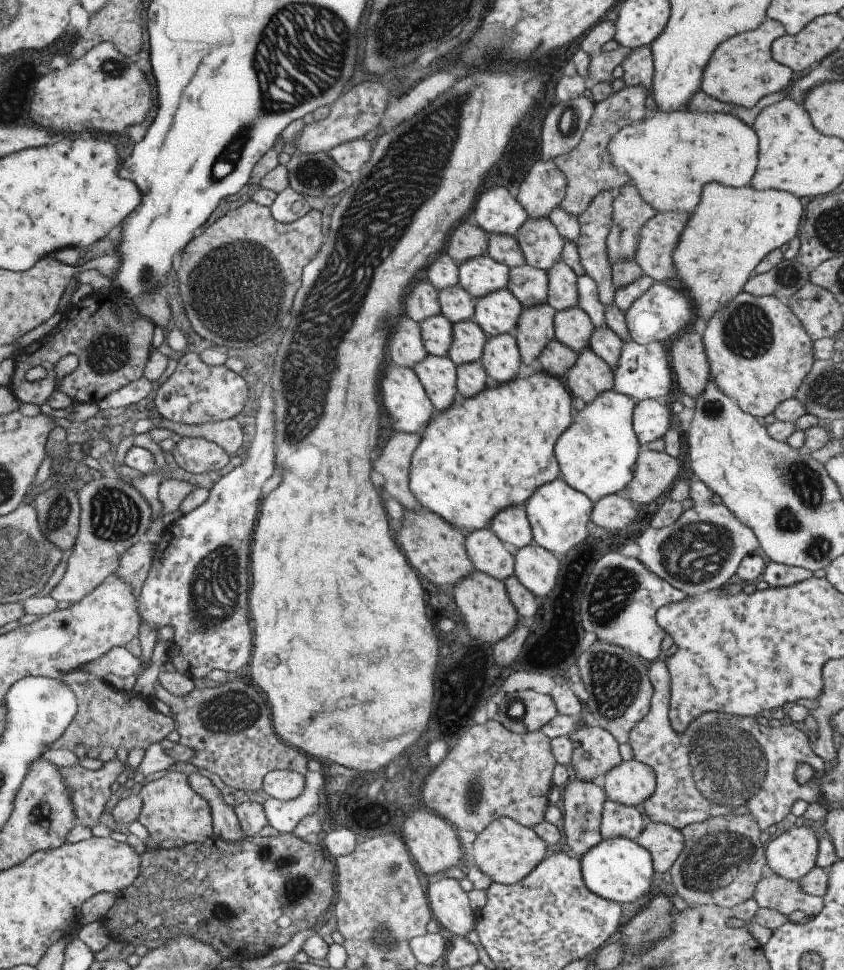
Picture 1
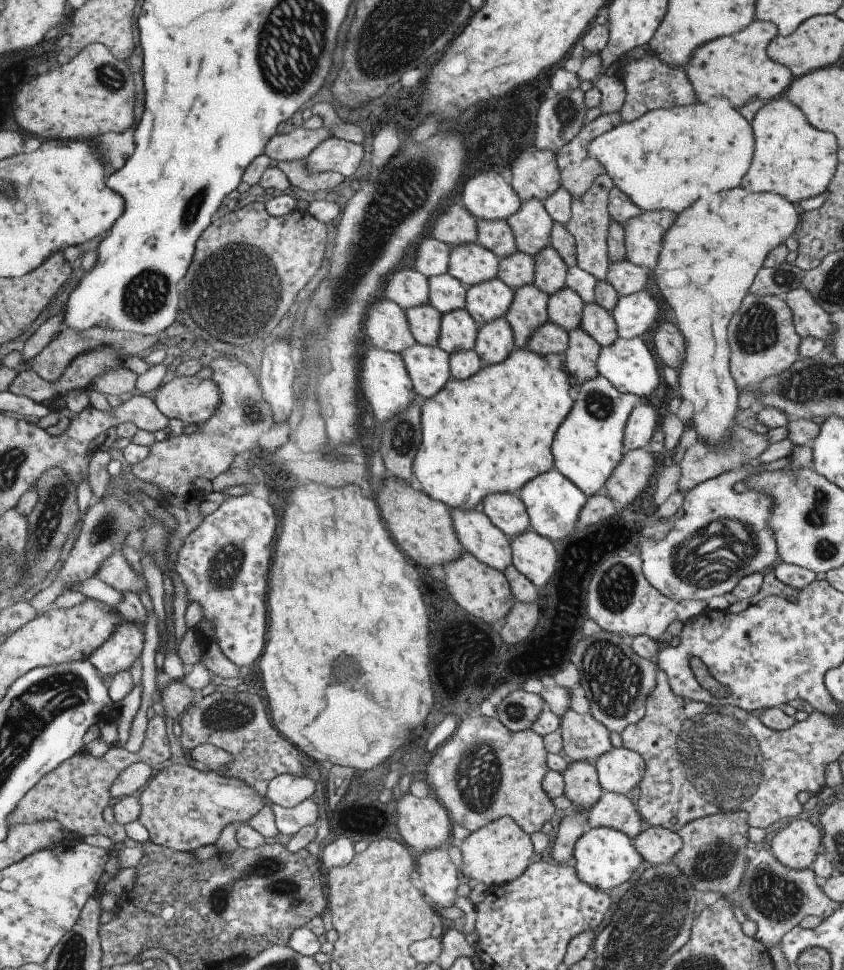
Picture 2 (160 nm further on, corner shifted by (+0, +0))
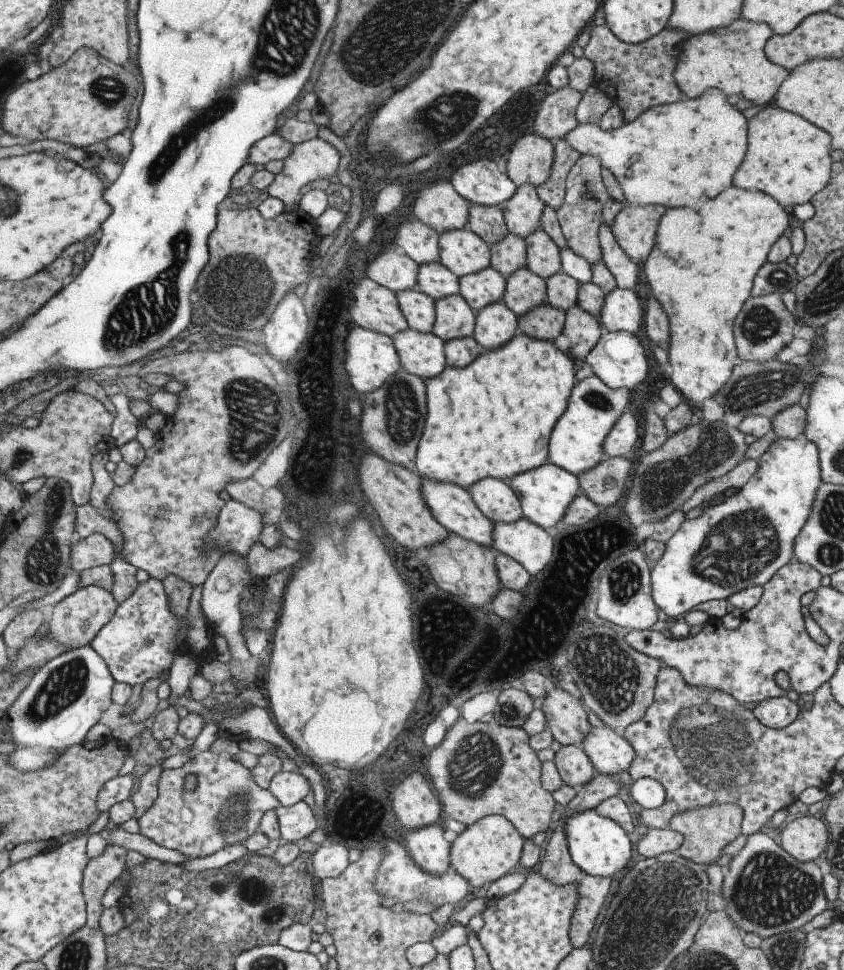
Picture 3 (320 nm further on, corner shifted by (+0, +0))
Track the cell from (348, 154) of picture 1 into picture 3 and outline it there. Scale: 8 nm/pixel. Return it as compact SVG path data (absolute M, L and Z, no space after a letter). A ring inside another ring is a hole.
M315 137L302 143L295 143L290 148L290 153L282 160L281 170L274 175L271 184L266 188L269 197L282 200L284 211L295 211L300 199L299 188L307 183L319 180L329 180L336 174L339 153L327 142Z

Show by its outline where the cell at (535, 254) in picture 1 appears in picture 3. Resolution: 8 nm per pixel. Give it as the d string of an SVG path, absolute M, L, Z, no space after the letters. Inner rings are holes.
M520 184L513 194L499 205L509 233L522 239L540 226L544 207L532 184Z

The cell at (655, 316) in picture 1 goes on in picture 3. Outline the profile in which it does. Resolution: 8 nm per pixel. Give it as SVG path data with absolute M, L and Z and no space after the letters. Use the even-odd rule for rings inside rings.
M613 288L604 296L598 324L606 332L627 332L635 335L642 328L644 314L640 300L631 289Z

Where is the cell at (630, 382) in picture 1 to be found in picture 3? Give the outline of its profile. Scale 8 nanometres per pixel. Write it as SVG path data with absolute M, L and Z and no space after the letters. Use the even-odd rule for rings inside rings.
M606 332L602 336L593 350L585 356L585 362L591 367L593 375L597 376L605 386L611 389L627 389L628 391L637 387L645 379L647 374L647 359L645 352L633 334L627 332Z

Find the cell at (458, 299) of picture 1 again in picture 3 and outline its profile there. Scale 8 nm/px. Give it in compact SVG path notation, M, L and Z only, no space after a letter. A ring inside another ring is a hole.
M439 261L423 263L416 268L415 288L436 301L458 292L458 278Z

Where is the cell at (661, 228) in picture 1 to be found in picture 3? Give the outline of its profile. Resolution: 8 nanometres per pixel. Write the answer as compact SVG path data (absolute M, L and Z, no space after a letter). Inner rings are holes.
M625 204L608 226L615 243L635 264L644 263L649 255L658 221L664 213L663 206Z

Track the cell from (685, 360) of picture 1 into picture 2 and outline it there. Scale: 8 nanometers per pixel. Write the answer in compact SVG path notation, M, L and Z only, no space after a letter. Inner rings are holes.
M661 320L656 324L659 326L653 332L652 337L656 356L666 368L671 368L678 373L683 354L685 354L685 336L671 322Z

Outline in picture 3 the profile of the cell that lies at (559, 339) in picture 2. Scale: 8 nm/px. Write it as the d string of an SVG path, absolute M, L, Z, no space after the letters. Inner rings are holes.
M543 302L516 317L516 321L523 334L553 342L553 338L562 332L565 316L561 309Z

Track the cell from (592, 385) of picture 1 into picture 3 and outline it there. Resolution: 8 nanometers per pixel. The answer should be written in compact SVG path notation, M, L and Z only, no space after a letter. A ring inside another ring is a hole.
M577 305L565 311L564 316L562 333L569 339L570 344L567 354L577 359L585 358L599 341L603 329L595 318L589 316L585 310L579 309Z

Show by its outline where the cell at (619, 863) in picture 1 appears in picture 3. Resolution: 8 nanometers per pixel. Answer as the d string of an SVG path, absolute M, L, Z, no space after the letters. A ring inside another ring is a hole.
M595 809L565 815L562 818L562 832L565 836L571 861L583 874L611 878L626 866L634 842L609 818L601 817Z

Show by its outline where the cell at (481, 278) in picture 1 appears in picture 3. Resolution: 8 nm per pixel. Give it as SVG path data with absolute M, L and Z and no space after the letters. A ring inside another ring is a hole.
M466 227L438 234L438 261L457 278L490 266L490 248Z

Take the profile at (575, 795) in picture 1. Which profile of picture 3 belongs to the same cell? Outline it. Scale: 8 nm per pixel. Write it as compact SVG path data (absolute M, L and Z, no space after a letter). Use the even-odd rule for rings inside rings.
M561 745L554 752L551 762L555 765L564 785L577 788L590 781L597 772L585 756L581 746Z

